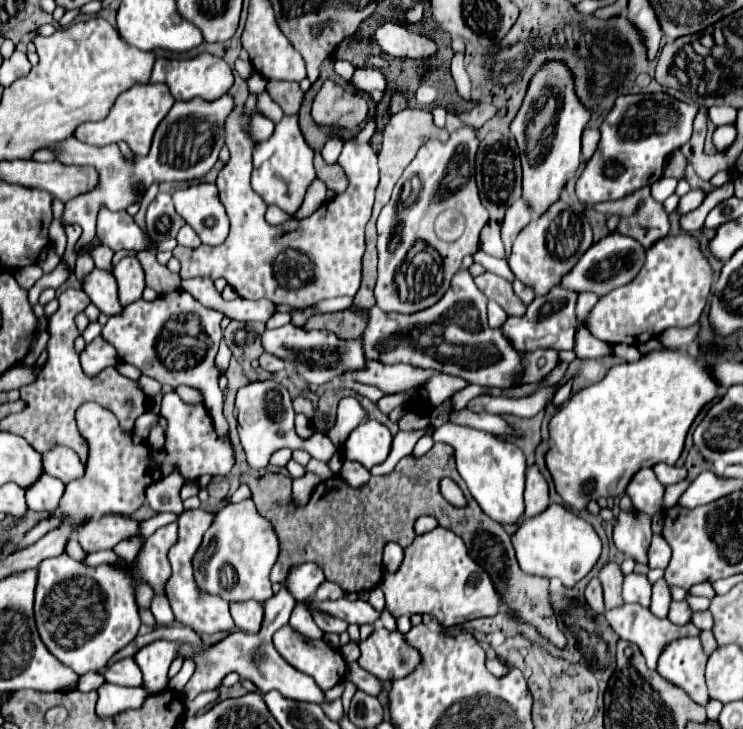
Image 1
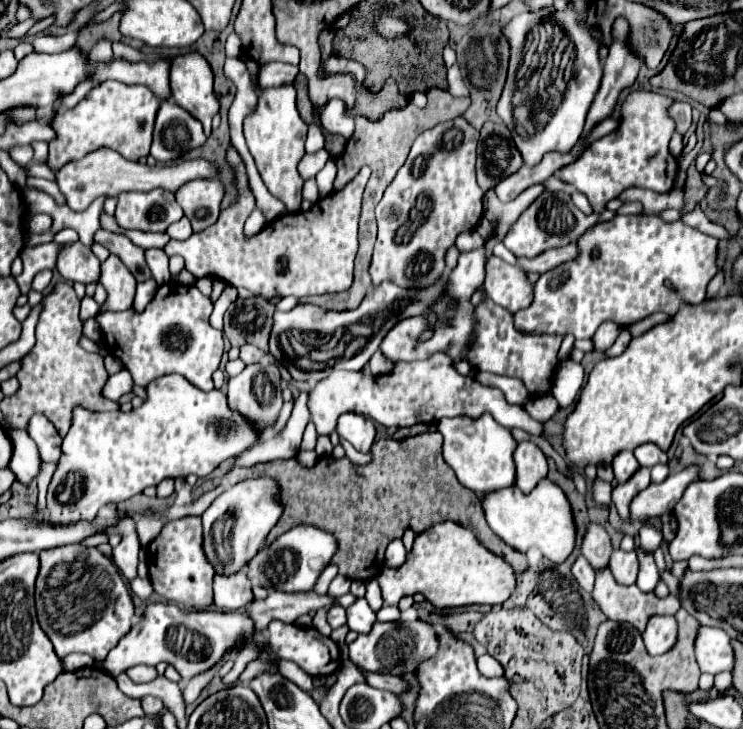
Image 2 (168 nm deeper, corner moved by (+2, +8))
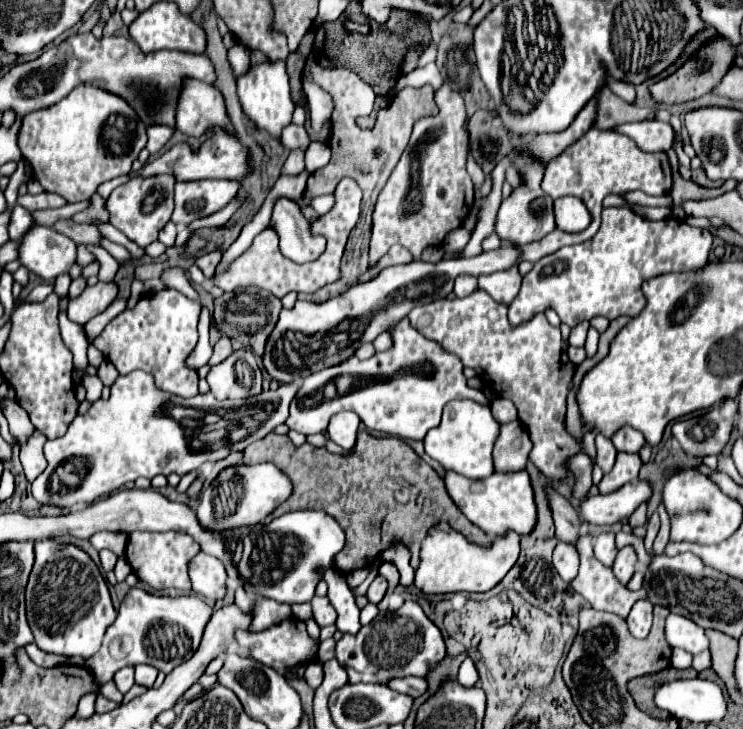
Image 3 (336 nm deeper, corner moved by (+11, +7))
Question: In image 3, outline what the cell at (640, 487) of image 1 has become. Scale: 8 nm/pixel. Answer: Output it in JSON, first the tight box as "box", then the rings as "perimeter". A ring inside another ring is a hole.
{"box":[596,434,616,472],"perimeter":[[[600,434],[600,436],[596,436],[596,450],[598,450],[596,464],[598,464],[604,472],[610,472],[614,460],[616,460],[616,448],[614,448],[614,444],[612,444],[606,436]]]}

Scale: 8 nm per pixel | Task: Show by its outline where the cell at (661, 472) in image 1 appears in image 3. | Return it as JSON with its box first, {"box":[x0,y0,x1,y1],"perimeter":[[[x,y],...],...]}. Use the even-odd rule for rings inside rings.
{"box":[610,426,646,452],"perimeter":[[[630,426],[618,428],[610,440],[616,446],[616,450],[620,450],[620,452],[640,452],[642,444],[646,442],[644,436],[636,428],[630,428]]]}

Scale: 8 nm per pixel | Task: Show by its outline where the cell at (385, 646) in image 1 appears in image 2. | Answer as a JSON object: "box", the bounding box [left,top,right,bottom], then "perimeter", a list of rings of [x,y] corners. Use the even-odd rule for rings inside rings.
{"box":[349,621,437,675],"perimeter":[[[413,621],[413,623],[373,623],[373,629],[367,635],[359,635],[349,645],[351,661],[363,671],[377,671],[377,673],[391,673],[403,675],[415,671],[415,667],[433,657],[437,653],[437,633],[429,623]]]}

